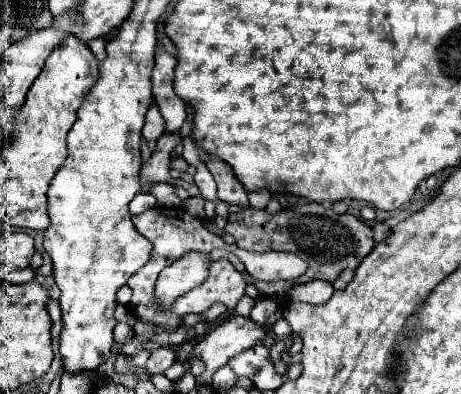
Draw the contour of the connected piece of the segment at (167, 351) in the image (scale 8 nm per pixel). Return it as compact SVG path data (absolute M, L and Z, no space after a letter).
M160 347L160 349L152 351L146 367L150 373L164 373L174 363L176 363L176 353L170 347Z

